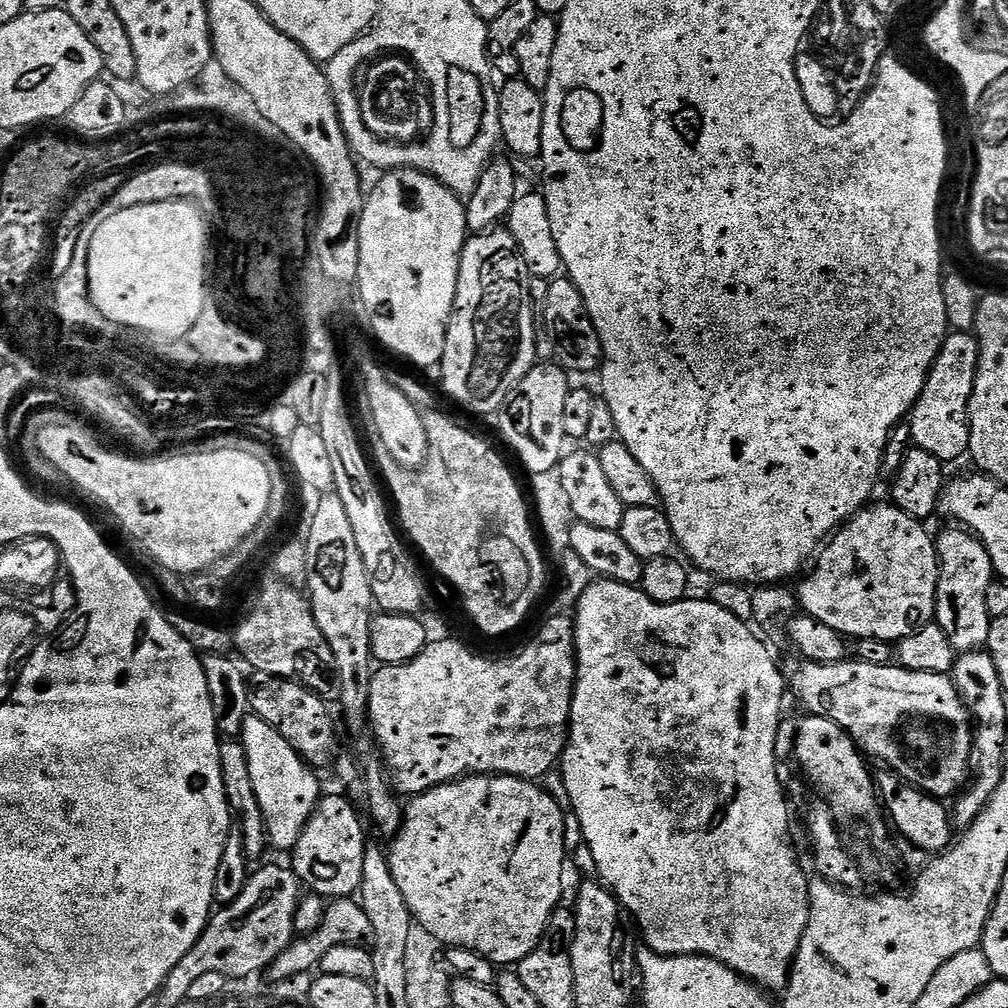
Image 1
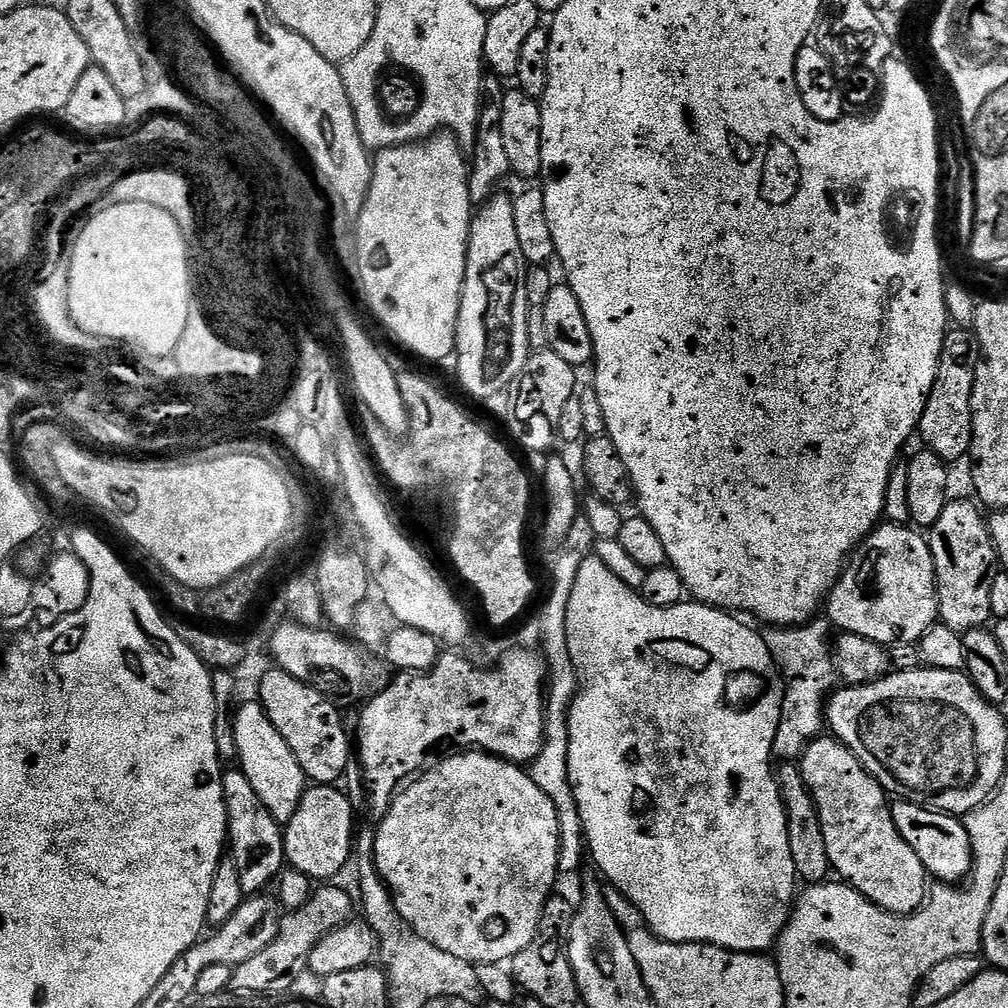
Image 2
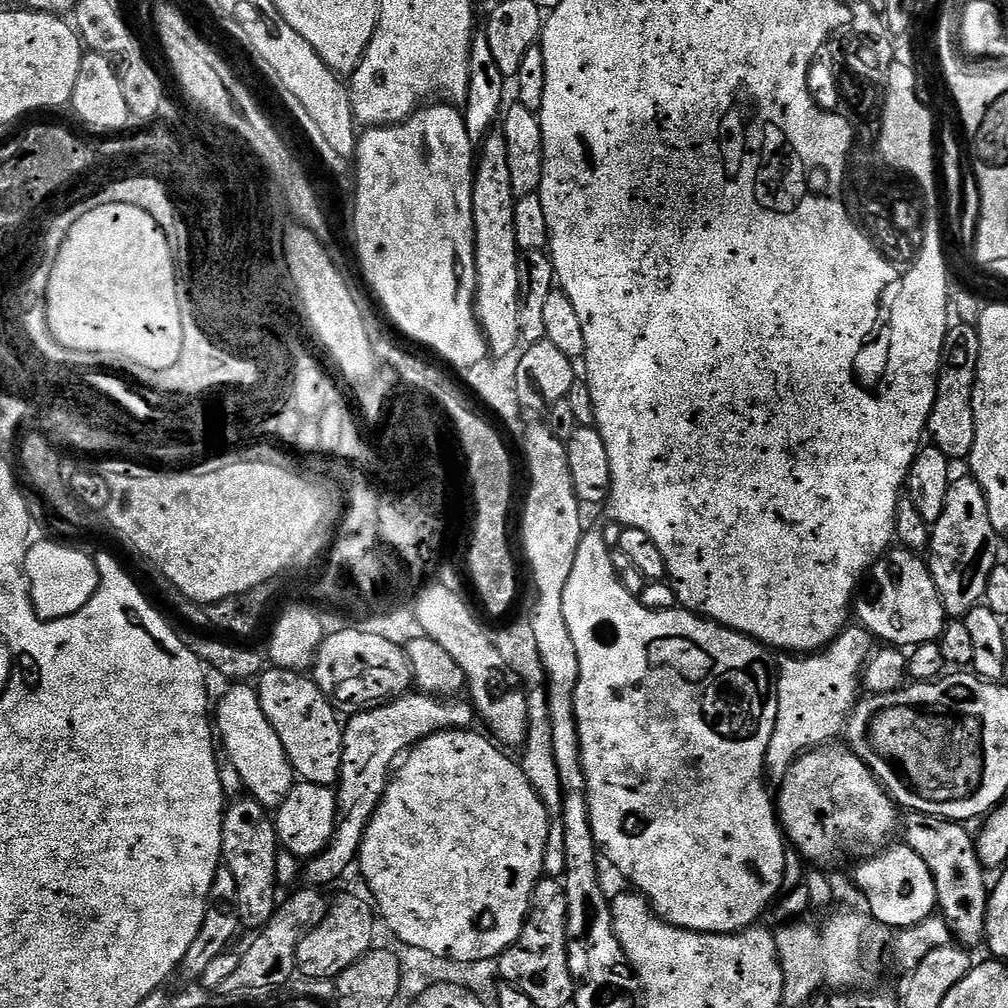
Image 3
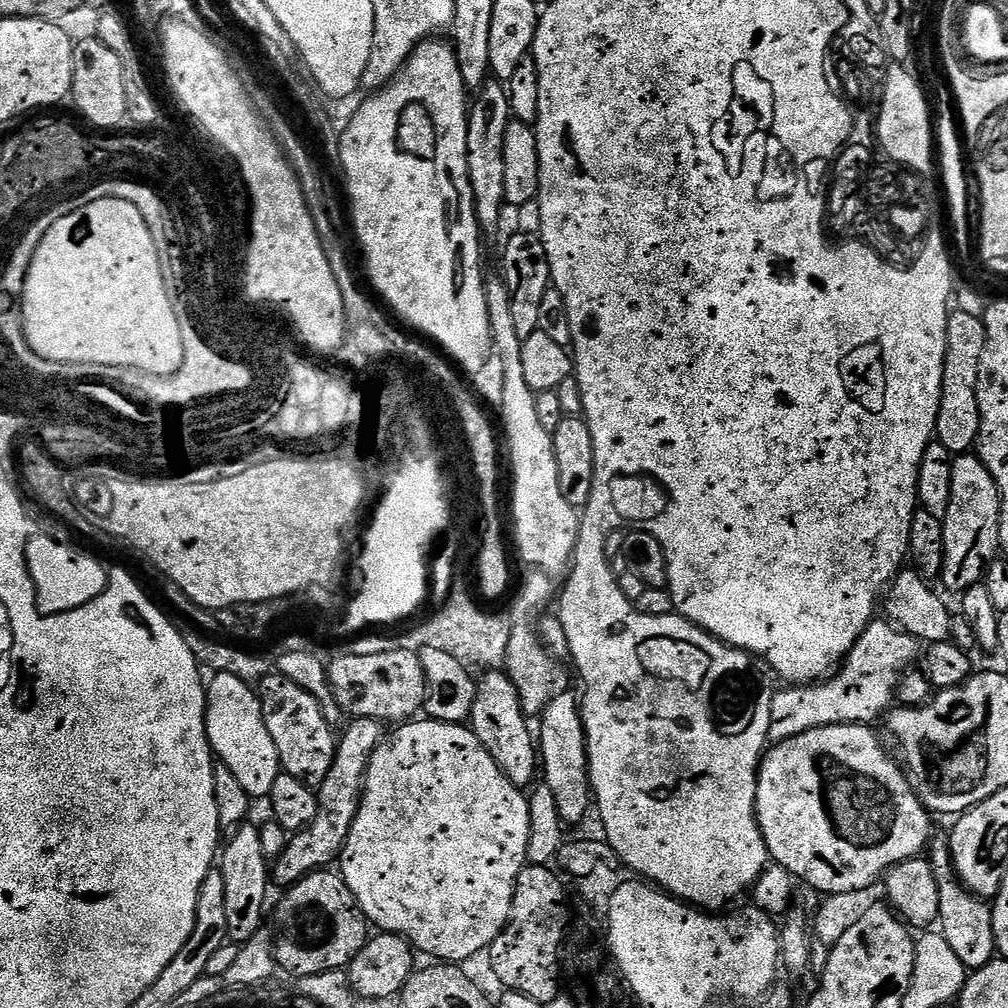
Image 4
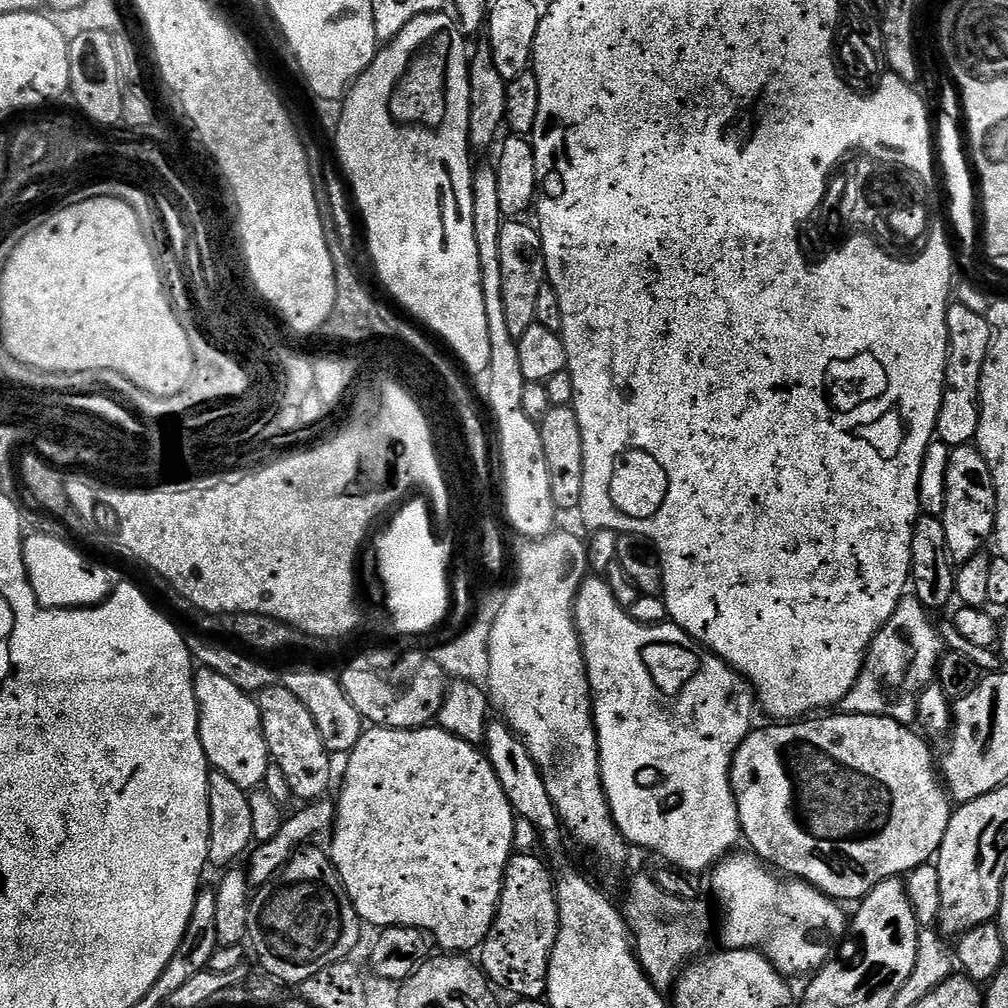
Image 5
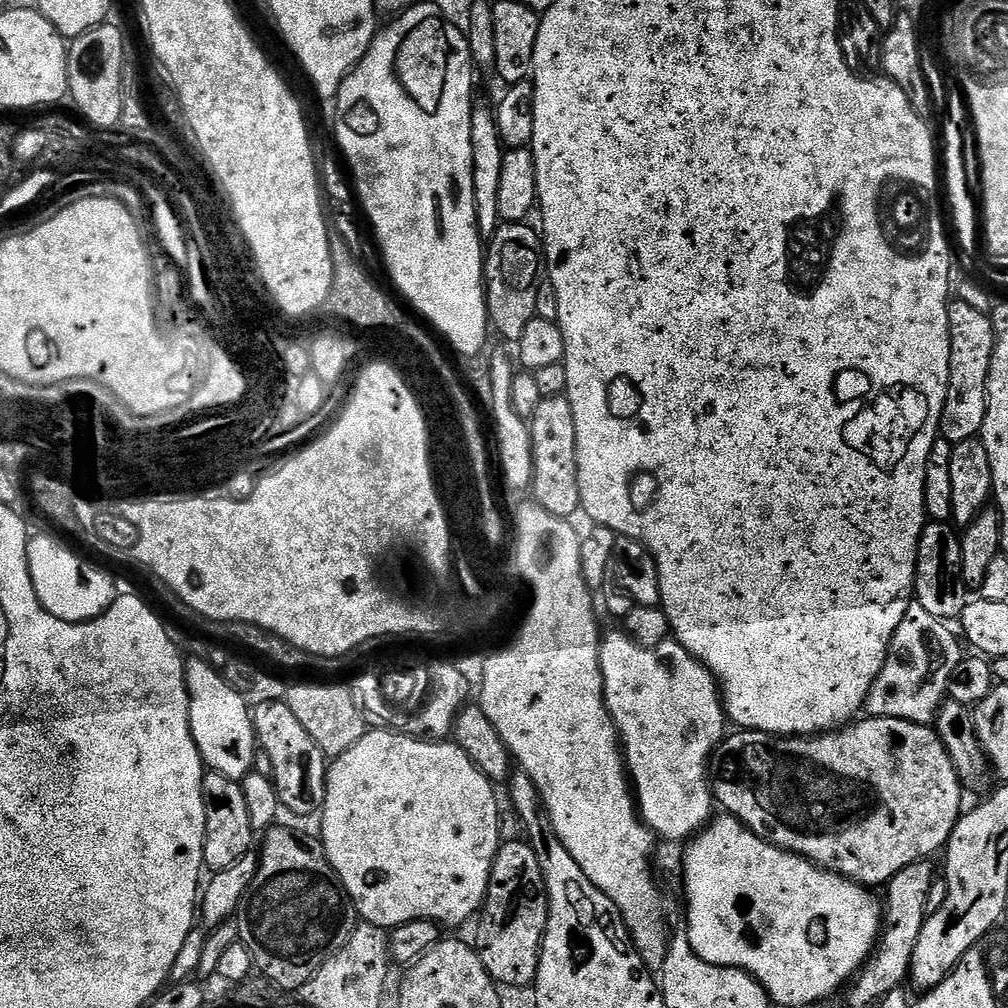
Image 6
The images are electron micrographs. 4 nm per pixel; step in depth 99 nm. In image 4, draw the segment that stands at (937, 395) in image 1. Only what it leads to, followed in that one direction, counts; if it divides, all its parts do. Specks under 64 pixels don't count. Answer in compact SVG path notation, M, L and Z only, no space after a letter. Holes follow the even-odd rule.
M959 310L949 311L946 322L946 358L942 366L942 398L936 419L935 439L954 454L971 453L980 438L978 362L982 362L985 346L986 326L981 317Z

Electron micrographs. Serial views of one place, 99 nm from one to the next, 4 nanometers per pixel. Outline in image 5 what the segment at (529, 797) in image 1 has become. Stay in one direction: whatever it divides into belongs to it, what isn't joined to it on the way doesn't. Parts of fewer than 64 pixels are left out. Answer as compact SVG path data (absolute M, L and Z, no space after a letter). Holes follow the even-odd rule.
M429 726L427 728L385 728L369 727L360 736L352 751L347 753L348 765L344 768L344 785L340 788L340 800L335 801L336 823L331 829L332 848L330 855L336 873L344 884L352 905L356 907L361 921L365 925L373 924L376 930L385 928L418 928L430 934L437 949L448 954L468 954L468 951L479 949L484 939L490 934L496 913L500 910L500 895L504 885L504 871L508 861L514 855L513 842L515 826L518 819L507 798L502 783L498 780L487 755L477 745L462 742L445 728Z

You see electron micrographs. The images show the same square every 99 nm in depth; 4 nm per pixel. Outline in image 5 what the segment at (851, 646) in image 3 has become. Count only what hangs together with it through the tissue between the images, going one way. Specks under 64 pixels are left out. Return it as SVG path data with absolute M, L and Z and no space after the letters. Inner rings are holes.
M915 594L905 595L894 614L872 639L868 657L855 686L846 694L843 711L850 716L885 716L899 724L917 723L918 698L937 679L940 659L946 655L939 627L930 617L929 609Z

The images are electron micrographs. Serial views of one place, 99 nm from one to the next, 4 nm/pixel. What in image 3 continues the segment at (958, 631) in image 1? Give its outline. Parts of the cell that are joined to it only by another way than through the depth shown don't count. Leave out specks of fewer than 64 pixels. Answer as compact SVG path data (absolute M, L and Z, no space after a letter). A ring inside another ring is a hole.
M971 478L953 479L946 494L942 518L931 525L930 547L926 552L926 563L934 578L934 586L949 617L962 618L983 601L990 570L994 570L998 562L999 539L1001 537L994 522L990 522L988 497L984 495L978 481Z

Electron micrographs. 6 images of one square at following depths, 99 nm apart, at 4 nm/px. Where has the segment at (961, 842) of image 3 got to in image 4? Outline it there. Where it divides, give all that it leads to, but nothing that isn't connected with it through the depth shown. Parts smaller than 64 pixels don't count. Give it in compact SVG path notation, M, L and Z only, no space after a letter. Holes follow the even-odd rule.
M935 835L929 843L928 858L935 874L935 881L938 882L939 890L939 925L940 931L953 947L954 954L958 955L962 964L969 968L969 971L976 971L984 968L996 956L996 939L993 934L993 918L991 907L981 898L973 895L968 889L960 883L959 877L956 875L956 869L952 864L951 841L944 835Z

